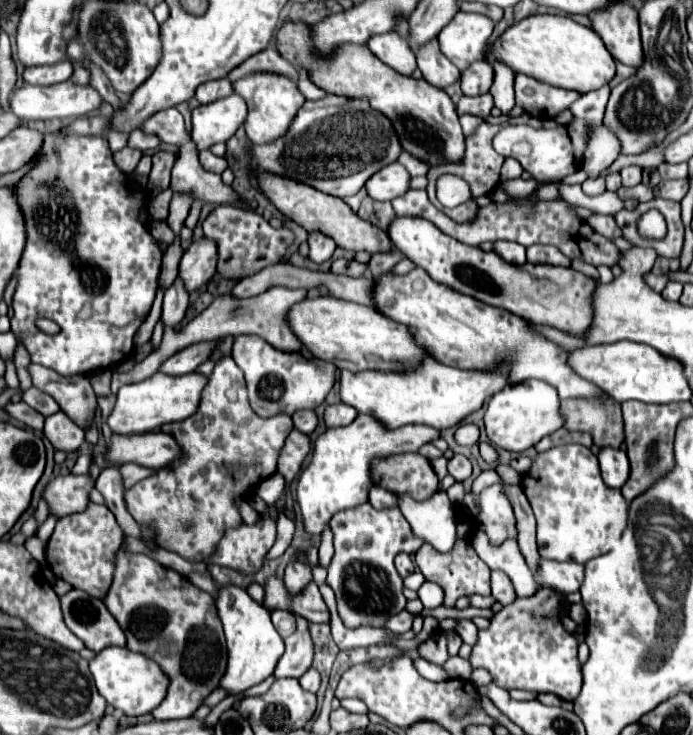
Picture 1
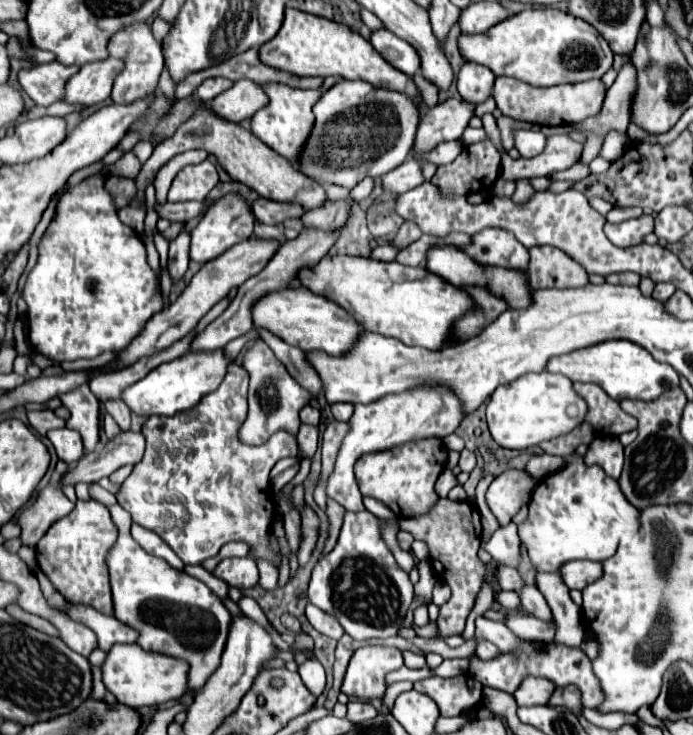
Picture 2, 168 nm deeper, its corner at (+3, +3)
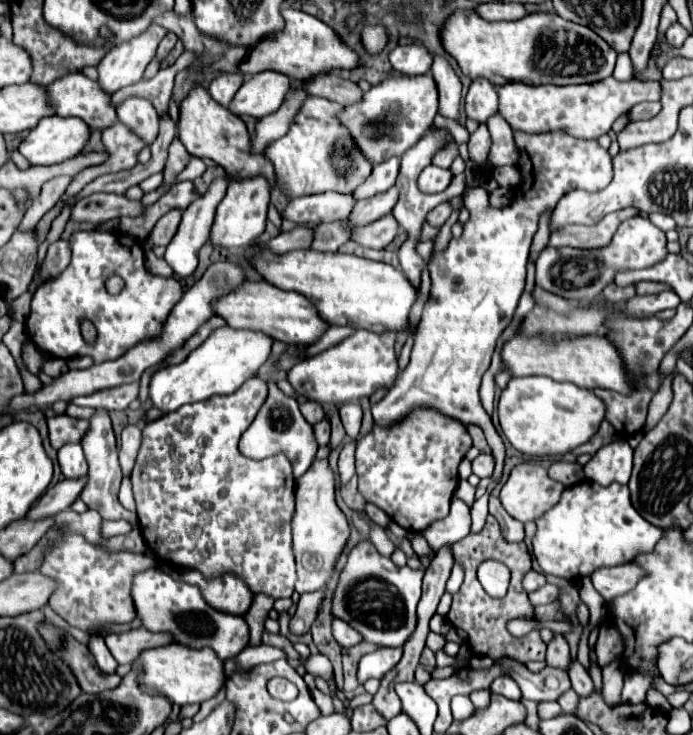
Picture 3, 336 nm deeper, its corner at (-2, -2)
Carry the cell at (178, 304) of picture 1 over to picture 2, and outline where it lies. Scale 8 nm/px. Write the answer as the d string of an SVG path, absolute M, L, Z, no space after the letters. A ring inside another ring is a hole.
M179 233L169 245L169 275L173 281L183 279L189 265L189 233Z

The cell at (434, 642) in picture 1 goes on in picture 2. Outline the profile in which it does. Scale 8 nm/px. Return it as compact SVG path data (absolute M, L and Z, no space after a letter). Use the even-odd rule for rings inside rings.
M439 499L425 515L405 517L399 519L399 527L409 531L415 539L421 539L429 547L429 561L435 569L437 577L443 579L451 587L451 599L441 605L437 631L439 639L447 639L453 635L463 635L465 619L473 609L475 597L483 585L483 577L487 567L479 561L477 549L481 539L481 515L479 509L467 501L453 501L453 499Z

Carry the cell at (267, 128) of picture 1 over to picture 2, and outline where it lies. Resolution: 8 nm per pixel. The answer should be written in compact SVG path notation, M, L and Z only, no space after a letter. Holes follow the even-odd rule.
M265 83L261 87L265 91L265 95L269 97L269 103L251 117L251 131L273 151L277 151L285 159L293 161L293 155L297 155L297 147L301 147L301 143L305 143L305 135L309 135L309 127L313 127L311 107L313 107L313 103L317 103L317 99L323 91L293 89L293 87L287 87L285 83Z

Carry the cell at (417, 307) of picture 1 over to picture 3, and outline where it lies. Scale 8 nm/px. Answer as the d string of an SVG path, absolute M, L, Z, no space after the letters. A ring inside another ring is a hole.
M262 250L250 262L266 282L282 290L300 292L316 306L324 322L336 326L352 324L354 328L364 328L372 332L398 332L408 326L410 306L418 298L418 290L414 290L402 270L360 256L316 250L294 250L278 256Z

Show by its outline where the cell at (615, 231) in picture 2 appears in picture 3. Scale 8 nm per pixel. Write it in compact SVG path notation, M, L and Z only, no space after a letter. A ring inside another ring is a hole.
M636 216L624 220L610 246L604 248L552 248L546 246L536 260L536 284L548 292L556 292L558 296L566 296L570 300L594 300L602 294L604 286L614 282L614 276L618 272L626 270L642 270L650 268L666 258L666 236L660 228L656 228L648 218Z

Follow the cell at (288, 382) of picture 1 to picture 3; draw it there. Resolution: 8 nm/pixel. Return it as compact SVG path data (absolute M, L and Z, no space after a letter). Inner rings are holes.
M268 382L268 388L270 388L270 392L268 392L268 398L266 398L266 404L262 406L258 416L250 424L250 428L240 438L240 452L248 458L254 458L254 460L284 454L290 460L292 468L294 468L294 478L298 478L314 462L318 442L314 438L312 426L300 414L296 398L290 398L290 396L282 394L274 382Z

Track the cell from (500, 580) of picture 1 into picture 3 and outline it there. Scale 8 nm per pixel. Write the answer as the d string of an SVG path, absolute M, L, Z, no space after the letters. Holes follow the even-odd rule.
M530 570L524 576L524 582L522 584L524 584L526 592L534 592L534 590L538 590L538 588L542 588L546 584L546 576L540 574L540 572L536 572L536 570Z

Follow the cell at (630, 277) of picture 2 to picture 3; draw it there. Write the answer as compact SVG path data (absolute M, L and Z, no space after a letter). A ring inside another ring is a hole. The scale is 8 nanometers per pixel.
M638 282L636 288L638 288L638 294L656 294L662 290L672 290L668 284L656 284L656 282Z

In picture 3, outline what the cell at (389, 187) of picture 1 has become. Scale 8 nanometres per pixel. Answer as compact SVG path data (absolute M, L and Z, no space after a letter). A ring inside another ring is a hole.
M430 164L428 168L422 170L422 174L418 178L418 186L420 186L422 192L436 194L436 192L446 190L450 180L452 180L452 172L450 170L444 170L444 168L438 168L438 166Z

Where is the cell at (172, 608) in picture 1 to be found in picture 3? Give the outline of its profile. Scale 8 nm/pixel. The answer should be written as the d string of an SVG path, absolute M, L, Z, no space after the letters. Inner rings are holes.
M148 568L146 572L134 576L132 598L144 628L148 628L150 632L172 632L178 644L192 648L208 646L222 660L234 658L248 644L248 628L244 618L210 608L196 586L178 582L158 568Z

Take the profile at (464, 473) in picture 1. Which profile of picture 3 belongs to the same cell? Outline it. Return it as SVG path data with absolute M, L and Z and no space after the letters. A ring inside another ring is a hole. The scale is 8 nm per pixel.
M480 454L474 462L472 462L472 470L474 474L478 474L480 478L490 478L494 472L494 456L492 454Z

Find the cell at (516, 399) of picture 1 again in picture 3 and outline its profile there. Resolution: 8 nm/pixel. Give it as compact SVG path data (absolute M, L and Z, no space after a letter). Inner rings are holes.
M548 376L512 378L502 390L498 418L504 436L526 456L556 456L572 452L578 444L588 442L606 416L604 402L586 388L570 382L556 382Z

